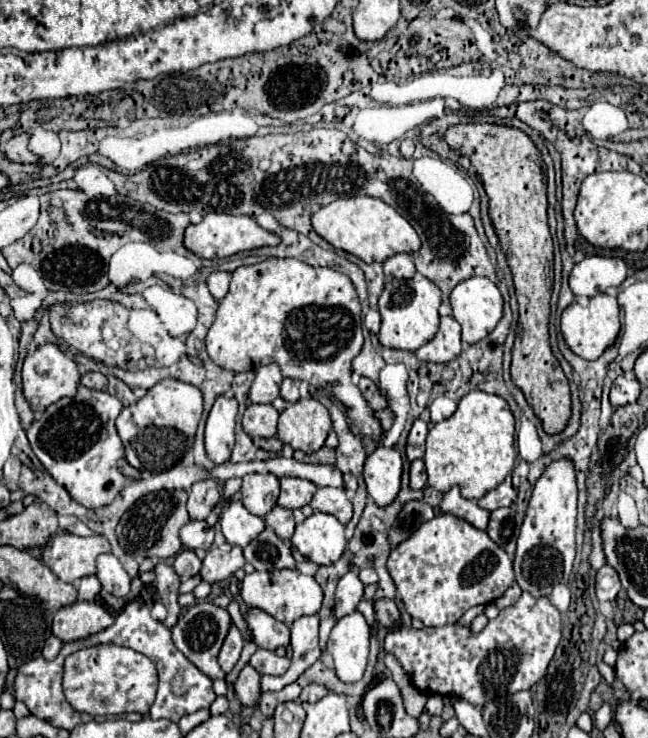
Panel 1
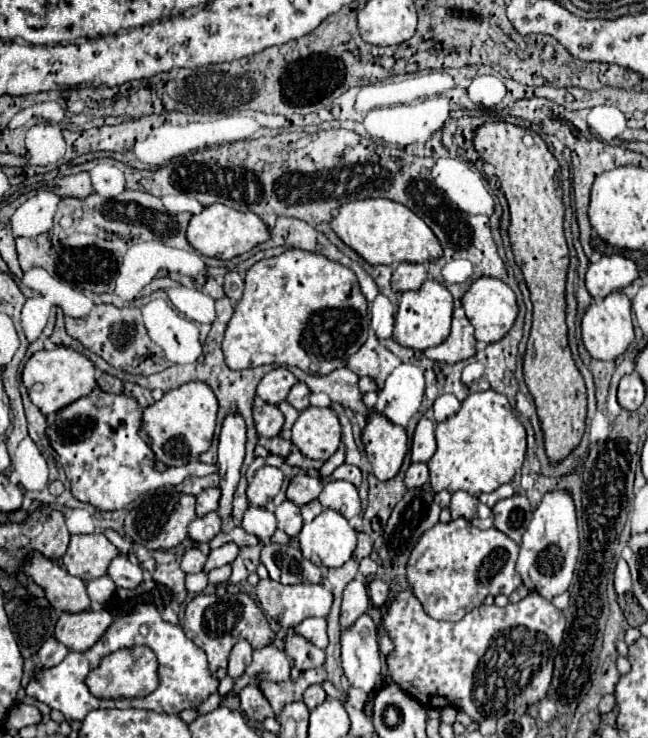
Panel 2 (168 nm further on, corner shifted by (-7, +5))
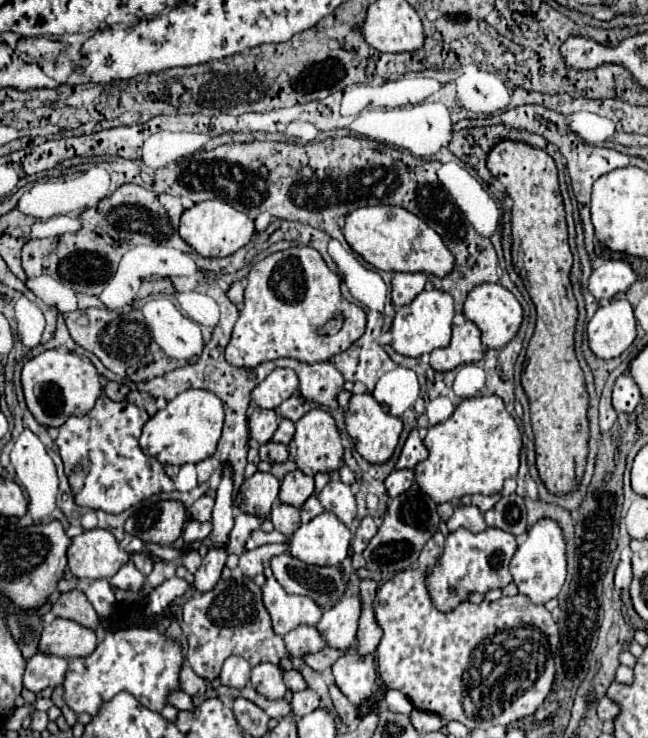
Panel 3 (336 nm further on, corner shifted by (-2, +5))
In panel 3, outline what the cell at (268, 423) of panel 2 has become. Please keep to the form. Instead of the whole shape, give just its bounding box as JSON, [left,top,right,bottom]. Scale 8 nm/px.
[249,408,277,444]

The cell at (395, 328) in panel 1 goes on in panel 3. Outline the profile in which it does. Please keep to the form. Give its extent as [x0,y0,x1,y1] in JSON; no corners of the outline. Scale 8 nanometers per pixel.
[391,290,453,358]

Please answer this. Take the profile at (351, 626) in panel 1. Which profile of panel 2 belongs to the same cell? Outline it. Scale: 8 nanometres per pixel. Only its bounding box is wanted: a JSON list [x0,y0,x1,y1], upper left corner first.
[342,614,381,692]

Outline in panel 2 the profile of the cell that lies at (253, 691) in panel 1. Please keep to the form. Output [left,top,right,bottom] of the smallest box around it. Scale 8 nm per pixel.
[238,684,274,720]

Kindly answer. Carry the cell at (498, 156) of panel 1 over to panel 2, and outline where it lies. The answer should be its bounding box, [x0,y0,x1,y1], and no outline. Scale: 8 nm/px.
[474,122,586,462]

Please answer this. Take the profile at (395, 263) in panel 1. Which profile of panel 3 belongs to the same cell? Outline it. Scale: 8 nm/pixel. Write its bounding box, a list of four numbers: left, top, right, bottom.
[391,272,427,308]

